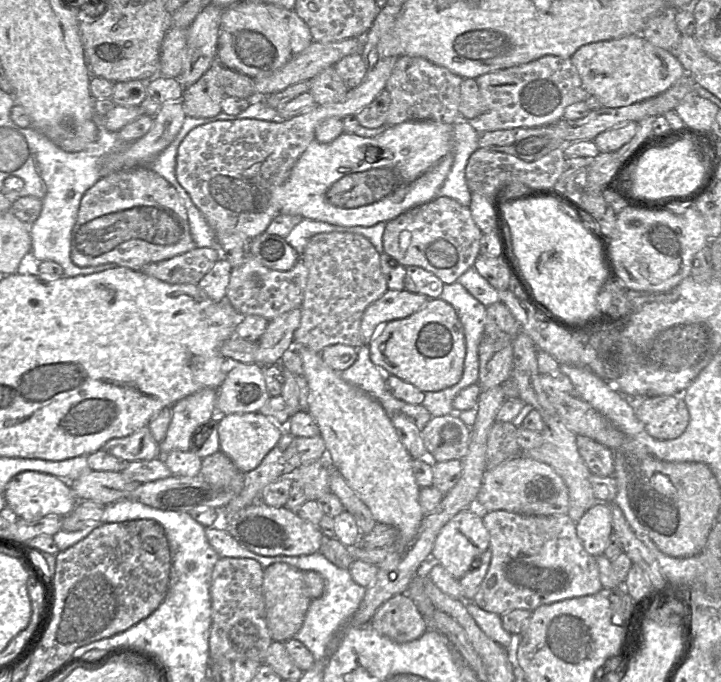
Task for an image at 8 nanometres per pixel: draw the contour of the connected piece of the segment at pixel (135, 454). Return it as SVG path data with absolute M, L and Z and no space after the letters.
M147 425L128 436L108 440L102 449L127 462L161 457L160 443L154 439Z

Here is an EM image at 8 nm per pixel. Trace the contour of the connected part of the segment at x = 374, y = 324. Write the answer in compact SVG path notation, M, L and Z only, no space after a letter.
M387 290L365 310L360 331L364 345L375 337L382 325L389 321L406 318L420 310L429 300L422 294L403 290Z

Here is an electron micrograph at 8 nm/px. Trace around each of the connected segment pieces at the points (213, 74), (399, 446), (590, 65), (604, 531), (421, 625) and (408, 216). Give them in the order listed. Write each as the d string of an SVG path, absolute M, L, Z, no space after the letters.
M216 56L208 71L184 90L182 104L186 116L208 118L222 112L222 101L226 96L218 81L222 67Z
M297 346L296 350L298 351L300 358L302 360L302 366L304 374L307 378L308 385L309 385L309 396L308 396L308 412L313 417L315 422L317 423L320 435L323 438L325 444L326 444L326 458L330 462L330 464L336 468L339 473L342 475L342 477L347 482L348 486L357 494L357 496L366 504L366 506L371 511L375 521L380 524L386 524L395 527L398 532L398 538L395 541L395 543L386 548L375 548L375 549L365 549L359 545L355 545L352 547L347 547L348 552L350 553L353 560L361 560L366 563L377 565L380 562L384 561L384 559L387 557L387 555L393 551L396 550L403 550L406 548L411 541L414 539L414 537L417 534L417 531L419 529L419 526L421 524L422 519L424 518L425 514L423 513L420 503L419 503L419 491L420 487L417 485L413 470L412 470L412 456L409 454L403 443L401 442L397 431L395 427L393 426L391 419L385 409L382 407L382 405L374 399L372 396L364 392L363 390L359 389L358 387L346 382L343 380L340 376L340 373L330 368L322 359L320 356L320 353L316 353L312 350L310 350L307 347L304 346Z
M626 35L612 40L603 40L585 44L571 57L582 84L589 95L595 96L607 108L629 106L655 97L669 89L687 75L679 60L670 52L651 44L641 35Z
M597 502L577 523L577 535L585 550L594 557L604 554L613 533L611 504Z
M407 594L395 595L382 604L369 624L380 635L400 644L420 638L429 629Z
M436 196L386 222L384 253L401 265L418 266L436 275L444 284L452 284L471 268L480 255L482 231L474 222L469 207L456 200Z

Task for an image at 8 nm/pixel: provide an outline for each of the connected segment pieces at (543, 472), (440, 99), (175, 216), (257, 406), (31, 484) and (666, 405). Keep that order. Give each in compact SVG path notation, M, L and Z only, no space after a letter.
M521 455L486 470L474 507L484 512L505 510L527 516L567 515L569 490L550 465Z
M401 56L396 61L385 90L391 97L386 125L406 121L434 121L454 124L460 119L460 85L463 78L425 58Z
M147 166L122 169L101 177L80 202L71 235L71 259L79 267L115 263L136 271L149 263L170 259L197 248L190 232L188 214L174 186Z
M230 363L223 383L217 389L216 413L258 412L270 398L263 374L257 363Z
M30 470L14 476L5 487L3 496L6 500L6 512L1 514L9 514L15 518L23 518L25 520L37 520L47 515L67 516L79 501L70 487L70 482L51 474Z
M681 395L644 397L635 403L635 412L647 433L658 440L679 437L690 420L688 408Z

